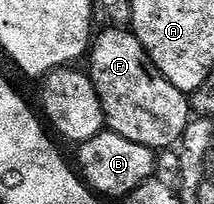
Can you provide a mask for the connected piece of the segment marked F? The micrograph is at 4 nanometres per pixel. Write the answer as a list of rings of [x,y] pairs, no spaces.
[[[119,25],[108,28],[94,36],[89,48],[91,84],[97,89],[106,126],[156,153],[174,148],[193,118],[190,98],[161,74],[134,31]]]

